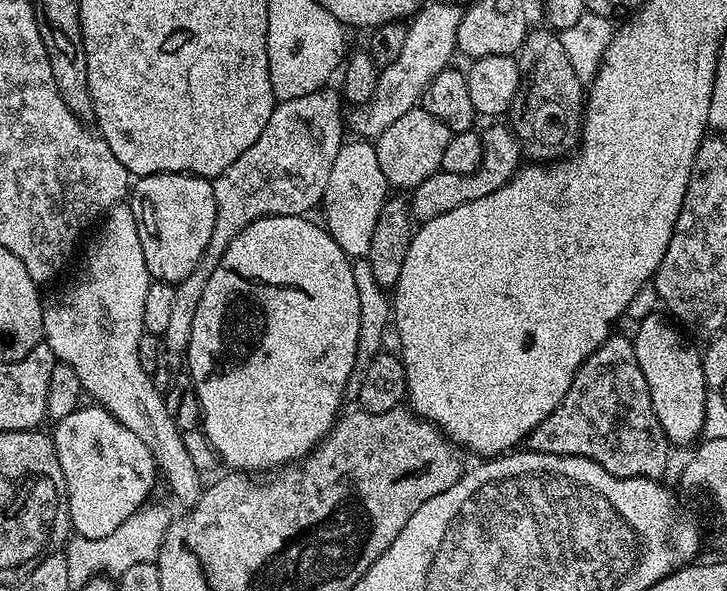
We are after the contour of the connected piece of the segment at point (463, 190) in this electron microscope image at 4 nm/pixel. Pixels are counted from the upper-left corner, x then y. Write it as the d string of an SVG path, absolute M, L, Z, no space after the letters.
M500 122L493 128L483 129L484 137L484 158L480 168L470 174L450 174L443 170L434 173L426 182L422 182L411 193L410 212L417 221L436 220L447 218L450 210L458 210L458 206L466 206L478 198L486 198L486 194L497 192L508 179L521 167L520 160L521 141L518 139L511 127L500 125Z

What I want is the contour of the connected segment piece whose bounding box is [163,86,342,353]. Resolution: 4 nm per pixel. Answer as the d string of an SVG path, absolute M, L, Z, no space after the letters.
M325 86L316 92L302 94L302 98L290 98L282 100L273 108L262 134L254 142L254 146L246 149L224 172L215 177L212 189L214 190L214 202L216 213L214 214L214 230L210 234L210 242L194 270L186 279L176 285L174 294L174 311L170 317L170 323L164 331L164 347L169 353L183 353L190 342L190 334L194 330L194 314L198 314L198 306L202 302L202 290L206 290L206 282L210 282L210 274L218 266L222 254L250 226L253 220L261 220L264 216L304 216L312 207L319 205L324 198L324 191L330 182L330 169L334 166L334 158L338 158L342 147L340 140L340 104L342 96Z

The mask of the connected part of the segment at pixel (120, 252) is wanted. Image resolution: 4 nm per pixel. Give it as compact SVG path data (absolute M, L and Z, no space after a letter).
M121 202L111 209L103 217L102 223L99 225L100 237L92 244L92 249L84 256L84 265L80 268L80 273L76 276L76 281L65 290L60 296L60 301L57 304L48 304L44 310L44 335L43 339L50 346L50 350L56 355L57 361L61 364L68 364L74 370L74 374L78 374L80 379L80 387L85 393L88 392L93 396L95 403L99 407L105 408L118 422L122 422L122 426L126 426L126 430L130 430L130 434L134 434L144 444L144 447L148 449L153 460L156 461L159 469L168 475L168 484L172 487L172 492L176 496L189 496L189 498L195 497L197 493L201 491L202 483L200 484L200 476L196 473L196 464L192 461L192 456L188 453L188 448L184 445L185 437L182 435L179 428L176 427L176 421L173 413L164 405L165 397L155 388L155 382L153 377L144 369L142 362L138 358L138 342L142 338L144 331L144 323L142 322L142 306L146 303L146 290L150 283L150 277L148 275L148 267L146 266L146 258L142 254L142 242L138 238L138 226L136 225L136 219L132 213L131 207L127 203Z

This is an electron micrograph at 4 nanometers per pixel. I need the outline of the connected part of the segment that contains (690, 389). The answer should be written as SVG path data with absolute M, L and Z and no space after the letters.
M660 314L647 316L646 319L639 321L637 328L640 329L637 330L636 336L634 335L634 343L638 354L638 366L642 366L642 374L650 386L658 422L673 445L688 444L695 436L699 437L703 433L704 403L709 393L700 365L700 352L697 349L687 348L683 338L660 317Z

